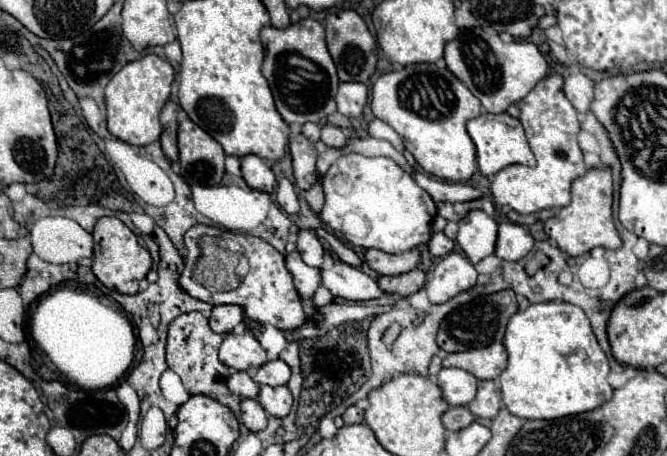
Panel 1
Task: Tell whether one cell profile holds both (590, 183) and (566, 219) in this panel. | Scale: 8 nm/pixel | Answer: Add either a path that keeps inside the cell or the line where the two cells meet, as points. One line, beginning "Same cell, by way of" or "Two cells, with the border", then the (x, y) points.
Same cell, by way of (581, 204)

